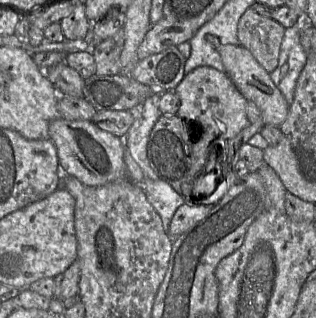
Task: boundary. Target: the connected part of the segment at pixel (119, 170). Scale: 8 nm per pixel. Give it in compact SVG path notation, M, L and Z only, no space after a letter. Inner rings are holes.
M57 118L49 125L49 139L57 149L61 172L65 175L92 187L127 179L122 139L101 130L92 121Z

